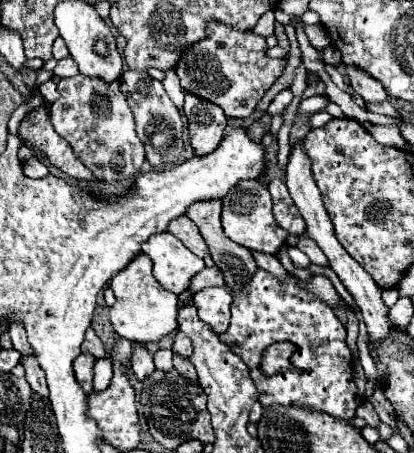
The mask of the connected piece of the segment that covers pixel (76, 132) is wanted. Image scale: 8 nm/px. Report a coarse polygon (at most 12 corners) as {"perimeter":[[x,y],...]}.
{"perimeter":[[61,79],[53,127],[99,181],[145,151],[119,81]]}

